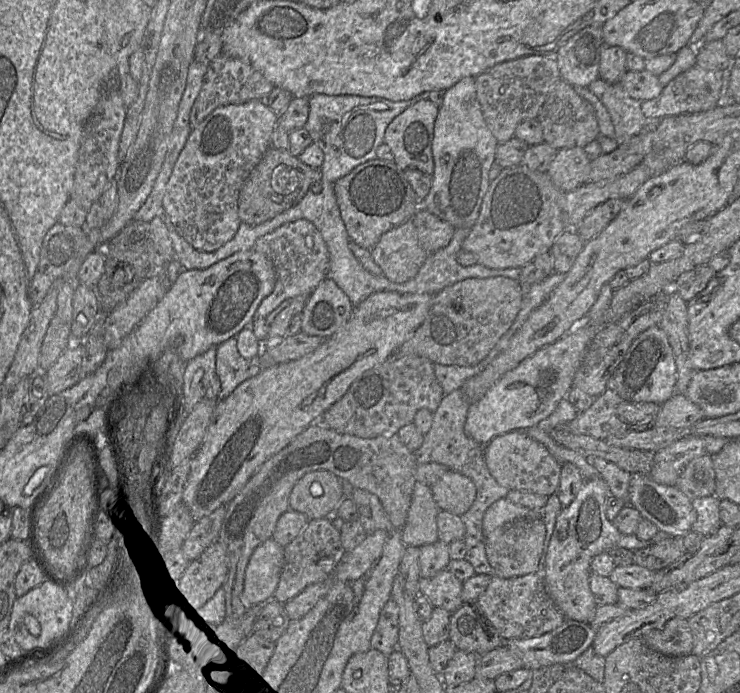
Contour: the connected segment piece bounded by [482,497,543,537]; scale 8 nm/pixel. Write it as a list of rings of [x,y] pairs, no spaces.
[[[507,497],[495,501],[483,516],[483,534],[488,536],[495,529],[507,523],[521,519],[541,519],[543,508],[530,509],[526,506],[511,502]]]

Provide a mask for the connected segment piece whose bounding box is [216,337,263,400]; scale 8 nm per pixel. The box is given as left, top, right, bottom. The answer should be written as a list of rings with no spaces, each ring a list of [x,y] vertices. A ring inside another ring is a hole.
[[[236,337],[221,343],[216,350],[216,374],[221,382],[218,400],[228,397],[239,384],[258,375],[263,369],[255,360],[241,356]]]

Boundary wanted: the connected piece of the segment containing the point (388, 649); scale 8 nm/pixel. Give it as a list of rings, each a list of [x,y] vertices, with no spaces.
[[[390,599],[380,612],[377,626],[370,640],[370,648],[389,656],[398,649],[398,605]]]

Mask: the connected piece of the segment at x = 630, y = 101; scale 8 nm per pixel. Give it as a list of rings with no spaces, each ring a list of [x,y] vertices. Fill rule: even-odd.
[[[601,78],[587,87],[606,107],[615,128],[615,140],[619,145],[637,135],[649,120],[641,110],[642,101],[630,97],[623,87],[609,84]]]

